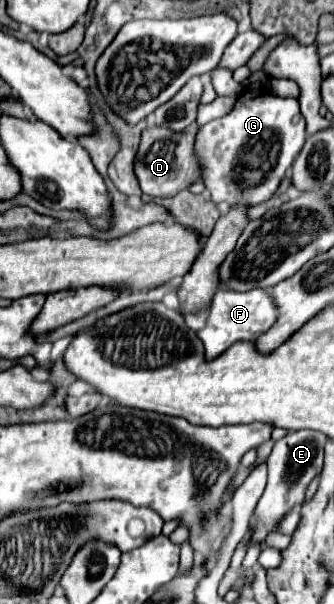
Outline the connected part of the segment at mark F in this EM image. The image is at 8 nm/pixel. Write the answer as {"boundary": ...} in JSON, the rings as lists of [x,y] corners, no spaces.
{"boundary":[[[253,289],[245,293],[217,291],[209,309],[209,317],[203,329],[197,331],[197,337],[205,345],[205,357],[211,361],[219,357],[225,349],[229,349],[235,341],[257,341],[275,321],[275,305],[271,295],[263,289]]]}

